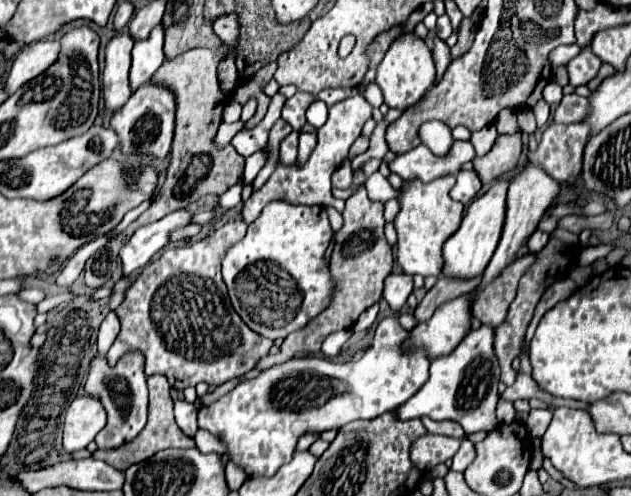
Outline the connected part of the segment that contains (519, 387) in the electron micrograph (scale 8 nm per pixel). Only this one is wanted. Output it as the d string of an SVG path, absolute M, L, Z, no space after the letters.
M515 358L512 362L512 366L516 367L518 371L518 379L514 385L506 387L506 391L500 395L502 401L516 401L516 399L530 399L530 397L538 397L540 401L548 403L550 409L556 409L556 407L576 407L576 409L588 409L588 403L586 401L574 401L574 399L562 399L562 397L554 397L550 393L546 393L534 379L530 373L522 373L520 371L520 360Z

